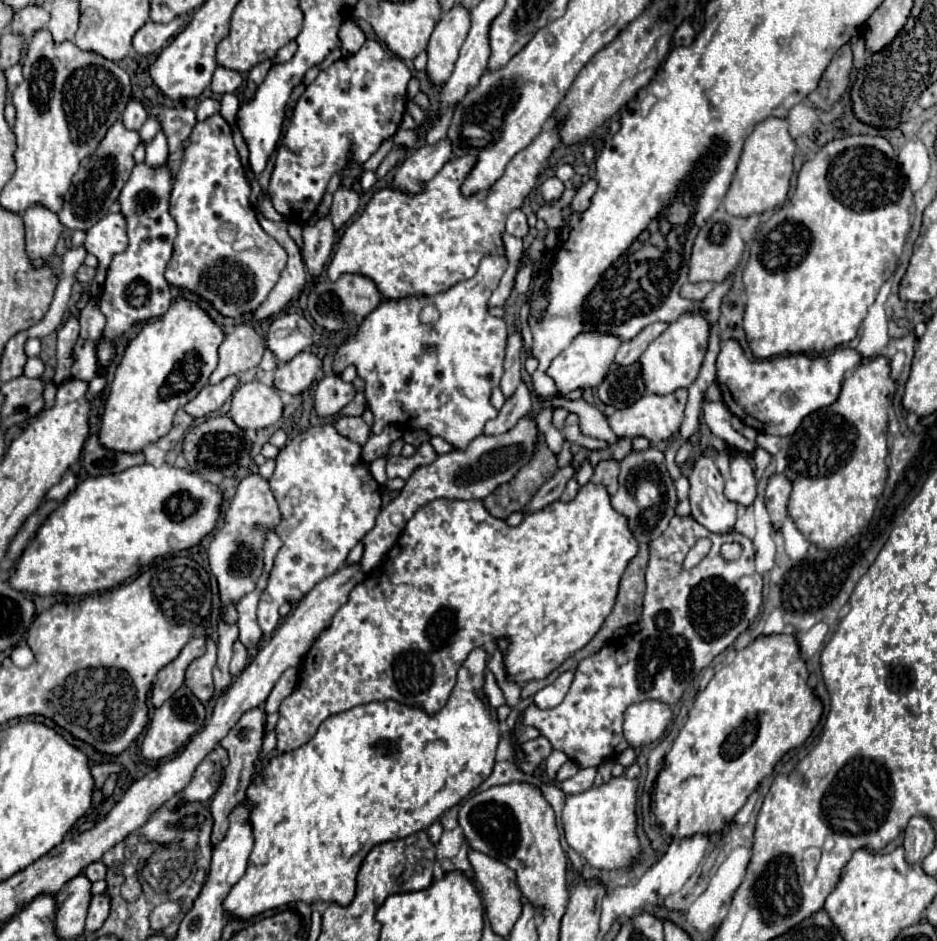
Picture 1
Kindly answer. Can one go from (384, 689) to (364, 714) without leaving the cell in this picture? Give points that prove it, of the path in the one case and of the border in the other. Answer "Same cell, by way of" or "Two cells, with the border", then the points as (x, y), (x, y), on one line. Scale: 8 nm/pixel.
Two cells, with the border (315, 737), (321, 723), (325, 719), (367, 703), (395, 700), (405, 705), (422, 706), (427, 713), (434, 713)

